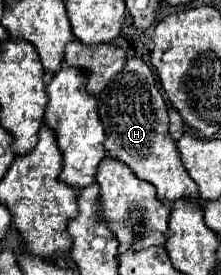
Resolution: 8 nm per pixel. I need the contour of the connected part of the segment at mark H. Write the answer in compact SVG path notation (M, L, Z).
M130 58L124 70L118 72L116 78L98 96L98 116L106 132L104 146L108 156L124 162L140 180L150 182L156 188L158 200L172 204L180 198L186 198L192 204L202 204L198 186L188 176L176 142L168 132L166 102L156 86L154 72L140 58Z

